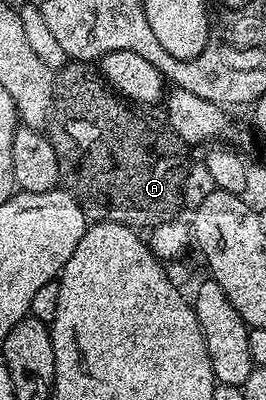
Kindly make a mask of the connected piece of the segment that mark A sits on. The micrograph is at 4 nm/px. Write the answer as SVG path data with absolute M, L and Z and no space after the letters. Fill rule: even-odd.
M68 62L60 69L57 69L54 77L54 89L52 90L52 106L50 107L50 119L48 121L48 139L50 145L56 150L56 162L60 162L60 181L61 187L65 191L71 192L76 198L76 202L81 206L82 212L87 221L97 222L120 222L124 226L135 230L153 230L166 224L179 215L178 211L183 211L182 191L184 190L184 178L188 174L192 157L191 149L183 140L172 130L172 126L161 115L153 116L151 109L146 106L139 106L121 96L102 79L97 71L94 72L89 63L86 62Z

